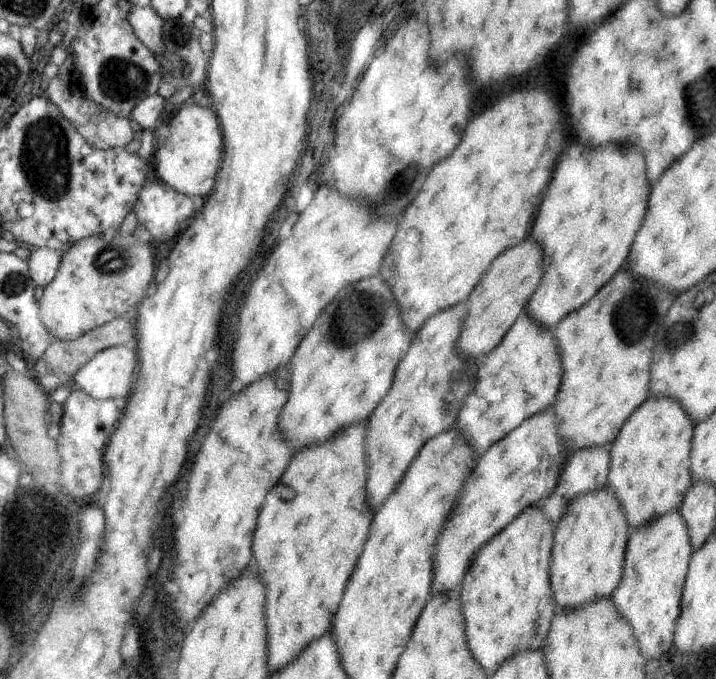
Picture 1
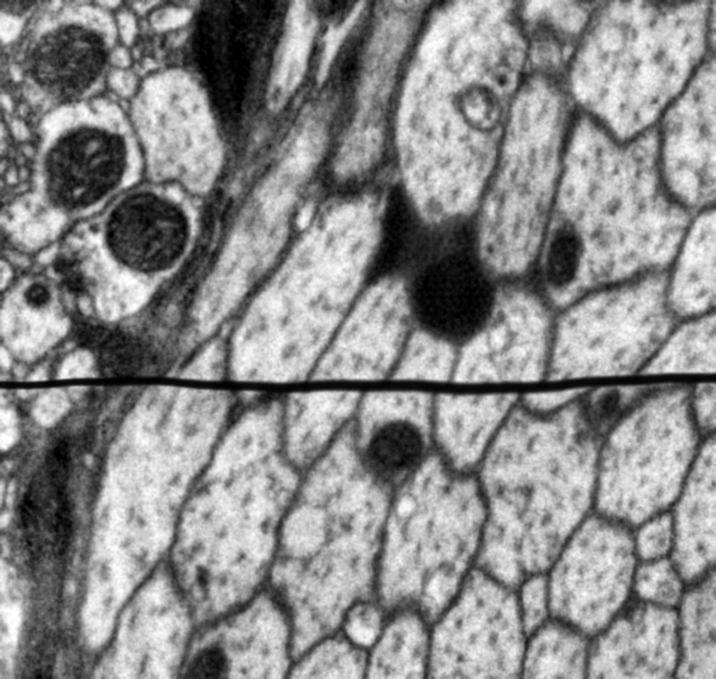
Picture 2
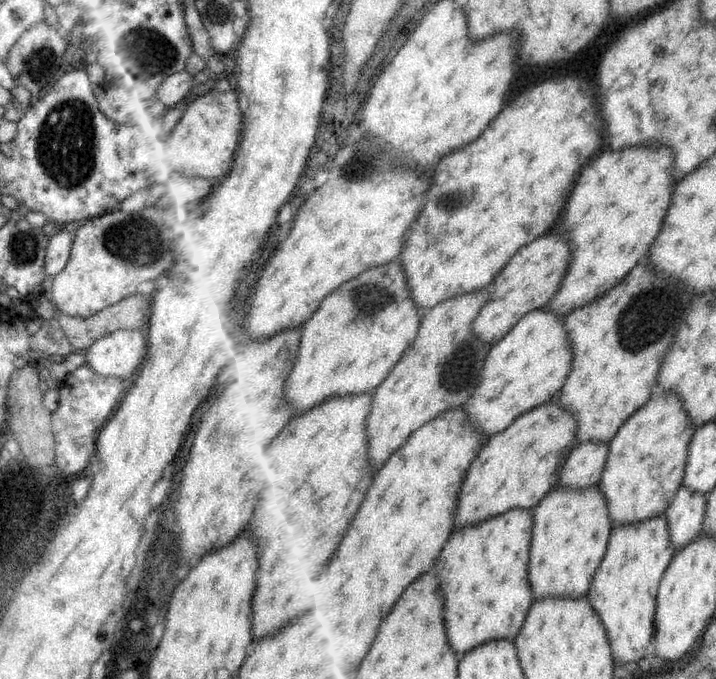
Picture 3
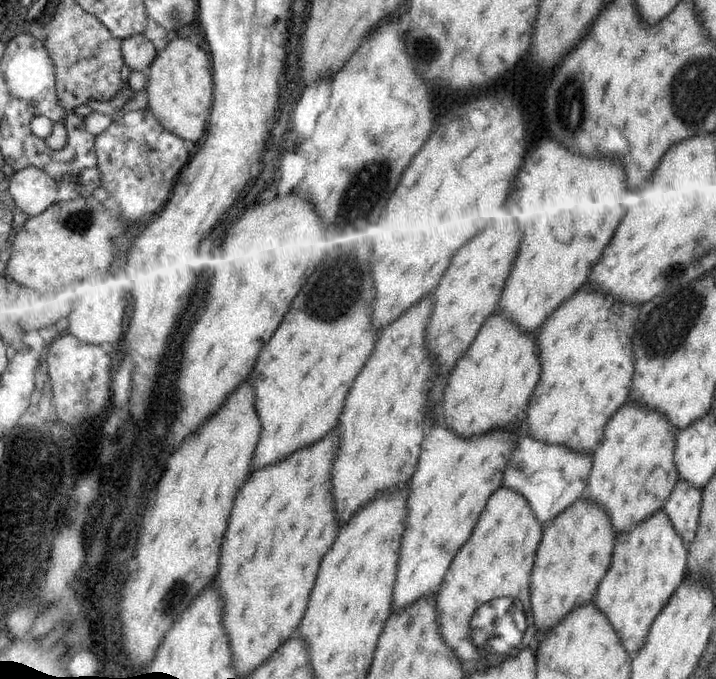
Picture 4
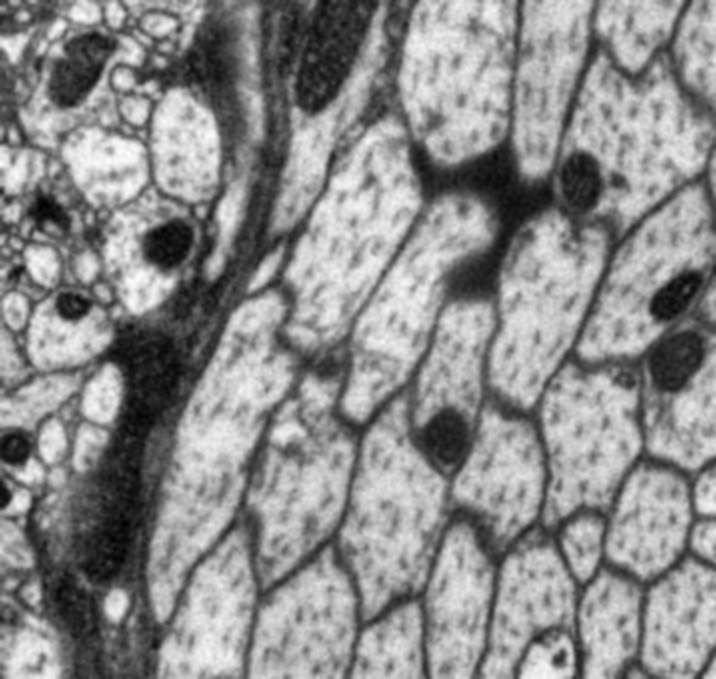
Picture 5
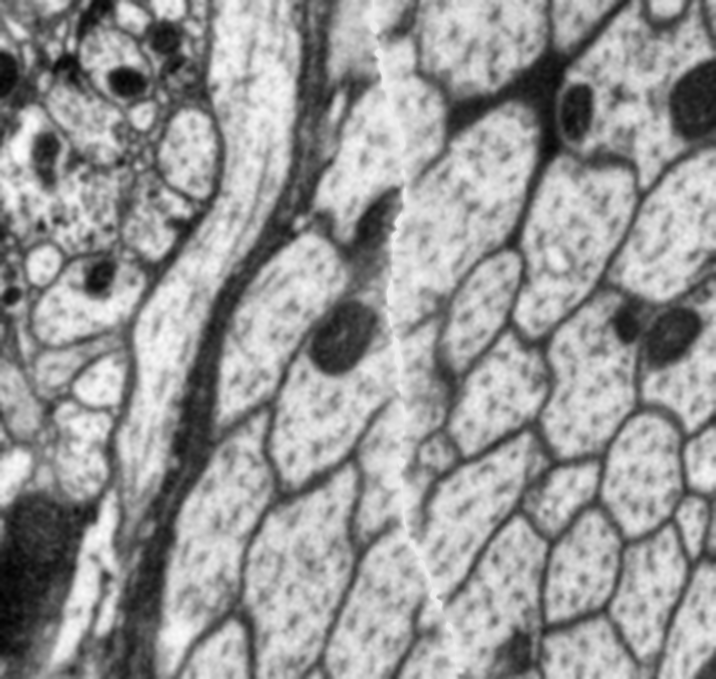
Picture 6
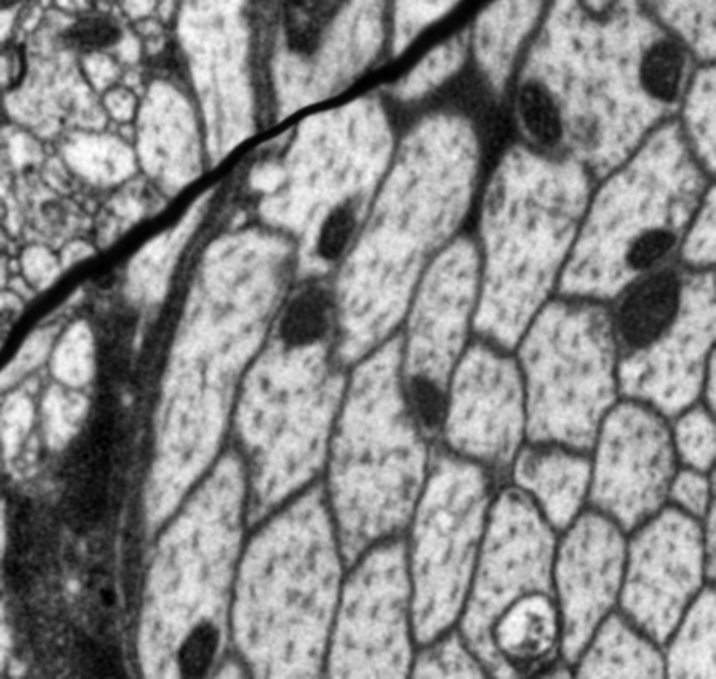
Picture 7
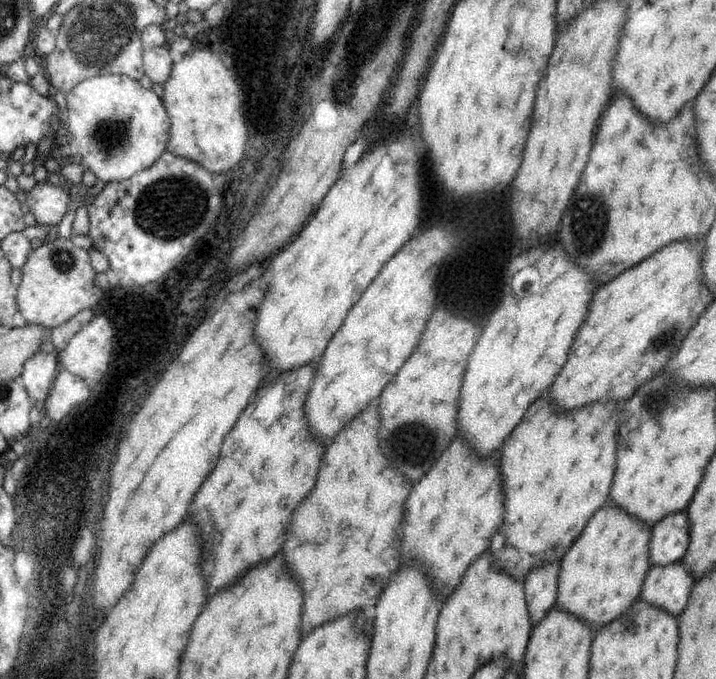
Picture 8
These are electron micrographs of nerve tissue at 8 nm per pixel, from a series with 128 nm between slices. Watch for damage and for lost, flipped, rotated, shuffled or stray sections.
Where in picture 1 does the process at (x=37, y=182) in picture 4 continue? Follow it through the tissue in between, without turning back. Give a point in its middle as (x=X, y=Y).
(x=44, y=263)

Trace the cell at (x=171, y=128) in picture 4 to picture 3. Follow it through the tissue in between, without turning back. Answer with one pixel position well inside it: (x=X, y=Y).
(x=201, y=145)

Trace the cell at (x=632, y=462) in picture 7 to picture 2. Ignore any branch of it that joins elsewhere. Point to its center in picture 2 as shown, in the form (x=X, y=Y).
(x=595, y=577)

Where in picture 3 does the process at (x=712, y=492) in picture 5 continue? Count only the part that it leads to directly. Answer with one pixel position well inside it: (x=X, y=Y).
(x=709, y=456)

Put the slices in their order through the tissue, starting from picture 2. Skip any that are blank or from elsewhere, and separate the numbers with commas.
2, 8, 5, 7, 4, 6, 1, 3

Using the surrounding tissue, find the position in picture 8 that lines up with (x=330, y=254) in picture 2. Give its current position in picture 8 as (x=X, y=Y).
(x=349, y=235)

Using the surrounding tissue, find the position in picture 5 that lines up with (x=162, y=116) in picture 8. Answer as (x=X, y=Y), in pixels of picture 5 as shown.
(x=141, y=155)

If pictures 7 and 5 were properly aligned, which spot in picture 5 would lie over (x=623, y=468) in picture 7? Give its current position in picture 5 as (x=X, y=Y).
(x=651, y=503)

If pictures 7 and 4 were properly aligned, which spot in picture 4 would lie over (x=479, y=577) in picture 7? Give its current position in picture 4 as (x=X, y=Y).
(x=454, y=573)

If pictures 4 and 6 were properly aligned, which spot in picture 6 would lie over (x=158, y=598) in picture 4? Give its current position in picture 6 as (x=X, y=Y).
(x=167, y=661)

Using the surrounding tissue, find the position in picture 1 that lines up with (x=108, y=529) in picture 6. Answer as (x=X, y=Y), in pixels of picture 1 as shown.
(x=107, y=520)

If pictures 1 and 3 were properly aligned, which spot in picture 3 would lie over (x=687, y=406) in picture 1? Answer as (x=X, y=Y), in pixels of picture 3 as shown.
(x=676, y=431)

